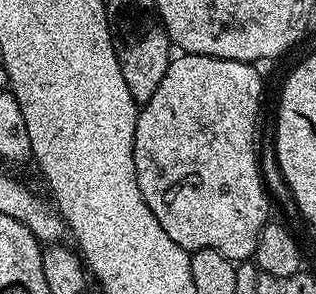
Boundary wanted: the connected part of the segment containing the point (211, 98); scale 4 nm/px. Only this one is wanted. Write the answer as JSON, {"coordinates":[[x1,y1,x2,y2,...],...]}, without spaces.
{"coordinates":[[182,53,175,56,170,62,168,71,164,71,164,79,160,79,160,87,156,87,156,91,152,95,152,99,148,99,138,110,138,118,136,119,136,135,134,136,134,162,136,163,136,183,140,183,140,195,144,195,144,203,148,203,148,207,152,211,152,215,156,215,158,225,164,227,166,239,172,243,176,243,184,251,193,251,196,249,211,249,212,251,220,251,220,255,224,255,228,260,235,263,249,261,253,258,256,251,256,243,260,239,260,231,267,225,270,213,270,205,272,207,271,198,268,196,267,188,263,182,262,170,259,168,259,142,260,142,260,118,258,112,262,109,262,77,257,73,255,66,249,61,229,61,228,59,220,59,219,57,209,57,208,55,196,55,195,53]]}

